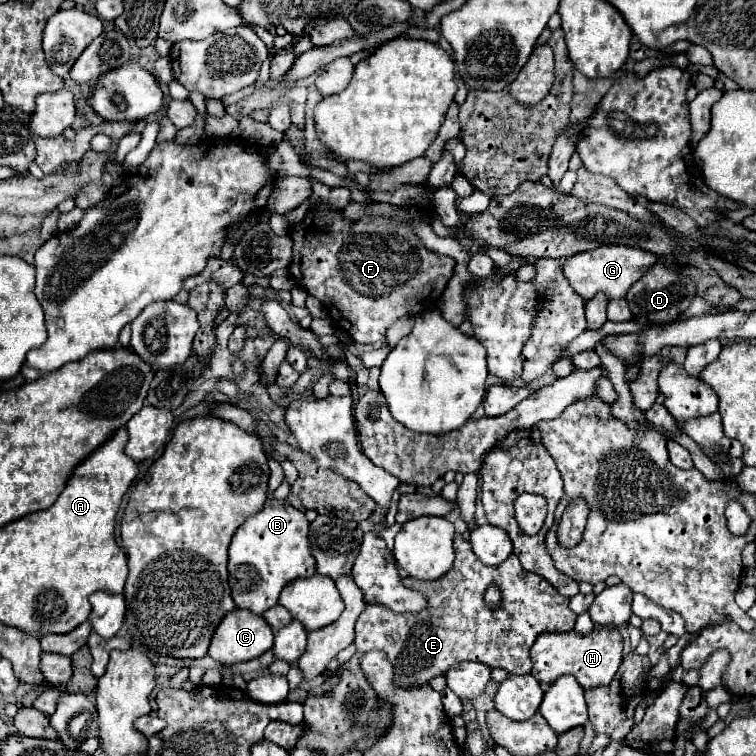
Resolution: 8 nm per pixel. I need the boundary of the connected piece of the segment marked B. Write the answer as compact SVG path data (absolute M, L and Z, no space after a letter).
M266 499L264 507L254 517L248 517L240 525L240 529L228 549L230 589L232 589L234 603L240 609L260 615L278 603L278 597L280 597L280 591L284 589L284 585L288 585L294 579L310 577L316 573L316 561L314 561L314 557L310 553L310 545L308 545L308 525L310 523L306 521L306 517L300 509L292 507L288 501L274 501L274 499Z

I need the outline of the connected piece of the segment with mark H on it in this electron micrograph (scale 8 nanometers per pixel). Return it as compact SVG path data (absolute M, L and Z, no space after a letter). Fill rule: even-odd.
M596 627L588 635L578 635L578 633L562 633L562 635L538 635L536 643L530 649L532 657L532 675L540 683L554 683L562 675L574 675L576 681L582 685L582 689L596 689L596 687L606 687L612 683L614 675L618 673L622 665L622 635L618 629L606 629L606 627Z

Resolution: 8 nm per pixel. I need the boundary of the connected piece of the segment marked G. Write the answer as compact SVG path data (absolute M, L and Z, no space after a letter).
M600 245L592 251L576 253L568 257L562 265L564 277L570 281L570 287L584 299L590 301L596 293L606 293L608 299L622 299L626 291L656 263L656 255L626 245Z

